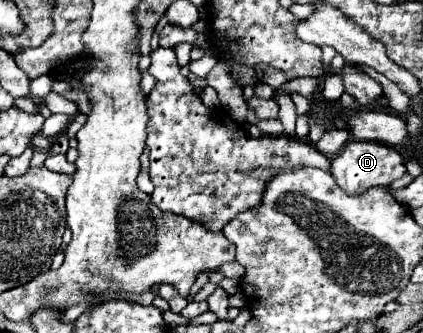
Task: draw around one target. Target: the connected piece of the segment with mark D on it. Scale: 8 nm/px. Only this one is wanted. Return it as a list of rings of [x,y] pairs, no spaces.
[[[351,140],[335,158],[331,158],[331,174],[347,194],[363,194],[373,186],[389,186],[393,180],[401,178],[405,174],[405,164],[395,148],[387,148],[379,142]]]

